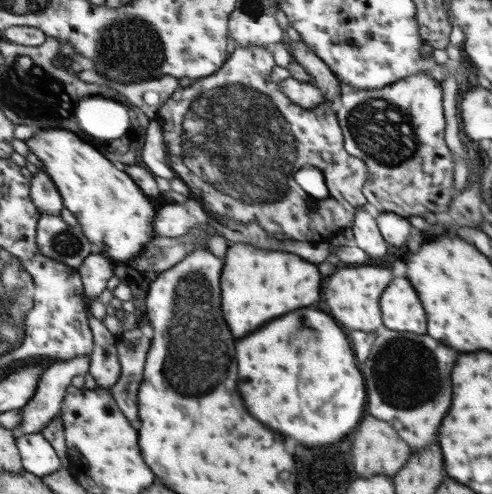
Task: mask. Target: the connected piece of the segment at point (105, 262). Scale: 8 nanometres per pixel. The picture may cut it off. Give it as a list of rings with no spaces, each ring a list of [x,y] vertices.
[[[100,252],[90,253],[78,267],[79,275],[84,282],[84,294],[93,301],[106,290],[106,283],[114,276],[114,263]]]

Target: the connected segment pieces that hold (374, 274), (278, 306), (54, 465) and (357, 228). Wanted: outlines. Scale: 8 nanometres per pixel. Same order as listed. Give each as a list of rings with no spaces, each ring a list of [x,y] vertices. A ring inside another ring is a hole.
[[[338,265],[334,268],[334,274],[326,282],[324,300],[330,308],[330,314],[340,324],[344,324],[352,330],[374,332],[378,326],[382,326],[381,306],[378,306],[378,300],[382,299],[382,290],[389,286],[393,277],[392,272],[386,268]]]
[[[250,244],[228,246],[221,272],[222,296],[226,296],[226,320],[234,328],[234,336],[242,338],[264,322],[310,306],[320,300],[320,272],[318,266],[302,260],[296,254],[278,250],[260,250]]]
[[[42,433],[34,434],[23,434],[16,437],[17,447],[20,451],[21,461],[23,468],[28,472],[39,476],[40,478],[56,472],[60,468],[60,458],[56,456],[57,452],[54,452],[54,448],[50,446],[52,442],[48,440],[47,437],[42,436]]]
[[[361,207],[353,220],[352,226],[356,244],[372,258],[384,258],[388,252],[388,244],[378,230],[377,220],[368,214],[368,208]]]

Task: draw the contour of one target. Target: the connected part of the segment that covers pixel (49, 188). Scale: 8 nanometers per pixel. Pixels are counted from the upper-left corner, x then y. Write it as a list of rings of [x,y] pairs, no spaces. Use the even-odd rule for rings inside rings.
[[[40,170],[32,177],[30,186],[30,196],[34,206],[41,214],[60,215],[60,210],[64,208],[62,197],[52,179]]]

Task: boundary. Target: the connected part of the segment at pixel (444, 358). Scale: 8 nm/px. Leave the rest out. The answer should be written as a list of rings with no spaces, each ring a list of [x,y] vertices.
[[[383,329],[377,334],[370,351],[370,415],[385,420],[409,444],[412,452],[429,447],[438,440],[438,428],[452,400],[450,372],[458,352],[438,340],[412,332]]]

